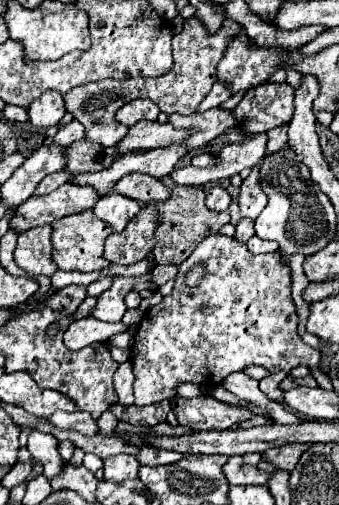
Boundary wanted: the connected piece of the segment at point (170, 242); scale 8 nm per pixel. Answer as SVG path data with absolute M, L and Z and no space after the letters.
M175 186L173 198L155 204L161 212L161 224L157 228L157 244L153 248L153 258L157 264L181 264L189 258L193 248L205 236L217 234L223 224L229 222L229 212L209 212L205 206L205 192L201 186Z

